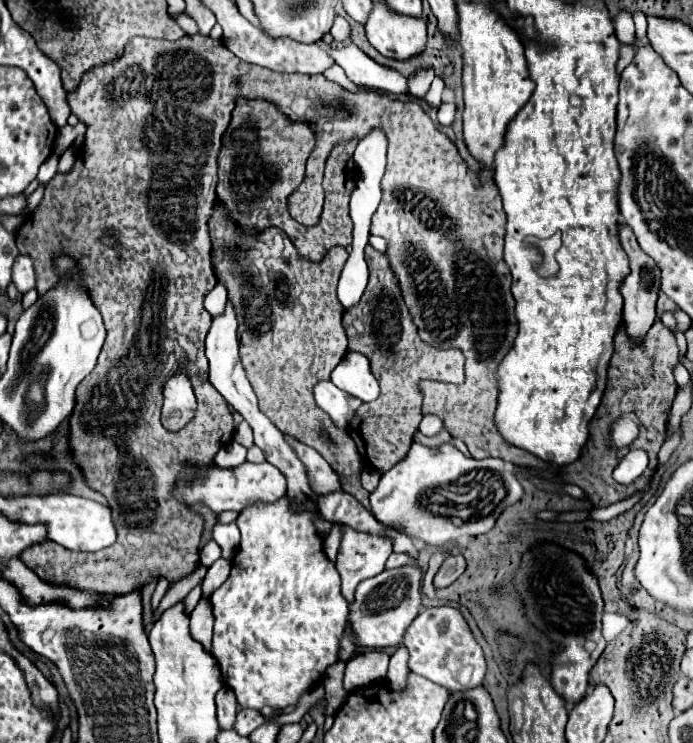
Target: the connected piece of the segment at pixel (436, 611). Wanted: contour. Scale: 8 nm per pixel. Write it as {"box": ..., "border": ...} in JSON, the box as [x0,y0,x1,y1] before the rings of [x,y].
{"box":[403,606,485,692],"border":[[[449,606],[423,610],[407,628],[403,644],[411,656],[409,658],[411,672],[425,676],[431,682],[437,682],[451,692],[463,692],[463,690],[481,686],[483,676],[485,676],[483,650],[475,642],[459,610],[449,608]]]}

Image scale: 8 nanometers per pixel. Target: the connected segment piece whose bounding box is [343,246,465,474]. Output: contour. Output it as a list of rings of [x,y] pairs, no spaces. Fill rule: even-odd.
[[[371,246],[365,248],[365,260],[369,266],[369,284],[365,288],[365,294],[361,302],[349,310],[345,310],[343,316],[343,328],[349,338],[349,350],[361,352],[371,362],[371,372],[377,378],[381,386],[381,396],[375,402],[361,404],[355,412],[349,434],[357,442],[361,456],[365,462],[375,468],[379,474],[387,472],[407,456],[413,434],[419,428],[419,422],[423,418],[421,414],[421,400],[423,394],[419,390],[421,380],[437,380],[437,382],[453,382],[463,384],[463,364],[465,356],[457,348],[453,350],[437,350],[429,344],[425,344],[417,336],[417,328],[411,320],[411,314],[401,298],[399,282],[389,266],[389,260],[383,252],[373,250]],[[383,334],[383,338],[393,336],[389,342],[389,348],[377,348],[377,340]]]

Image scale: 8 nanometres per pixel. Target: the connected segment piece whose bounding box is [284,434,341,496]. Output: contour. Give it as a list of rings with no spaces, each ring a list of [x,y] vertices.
[[[285,434],[285,439],[297,452],[297,456],[303,460],[305,468],[307,468],[307,478],[311,484],[311,490],[319,496],[329,494],[329,492],[341,492],[341,482],[339,476],[333,472],[333,468],[323,460],[323,456],[319,452],[315,452],[313,448],[301,444],[295,438]]]

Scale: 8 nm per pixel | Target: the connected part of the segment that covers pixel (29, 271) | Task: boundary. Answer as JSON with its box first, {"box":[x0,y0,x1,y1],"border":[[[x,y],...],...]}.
{"box":[13,256,35,294],"border":[[[17,256],[15,264],[13,264],[13,284],[17,286],[19,294],[25,294],[29,290],[35,288],[35,268],[29,256]]]}

